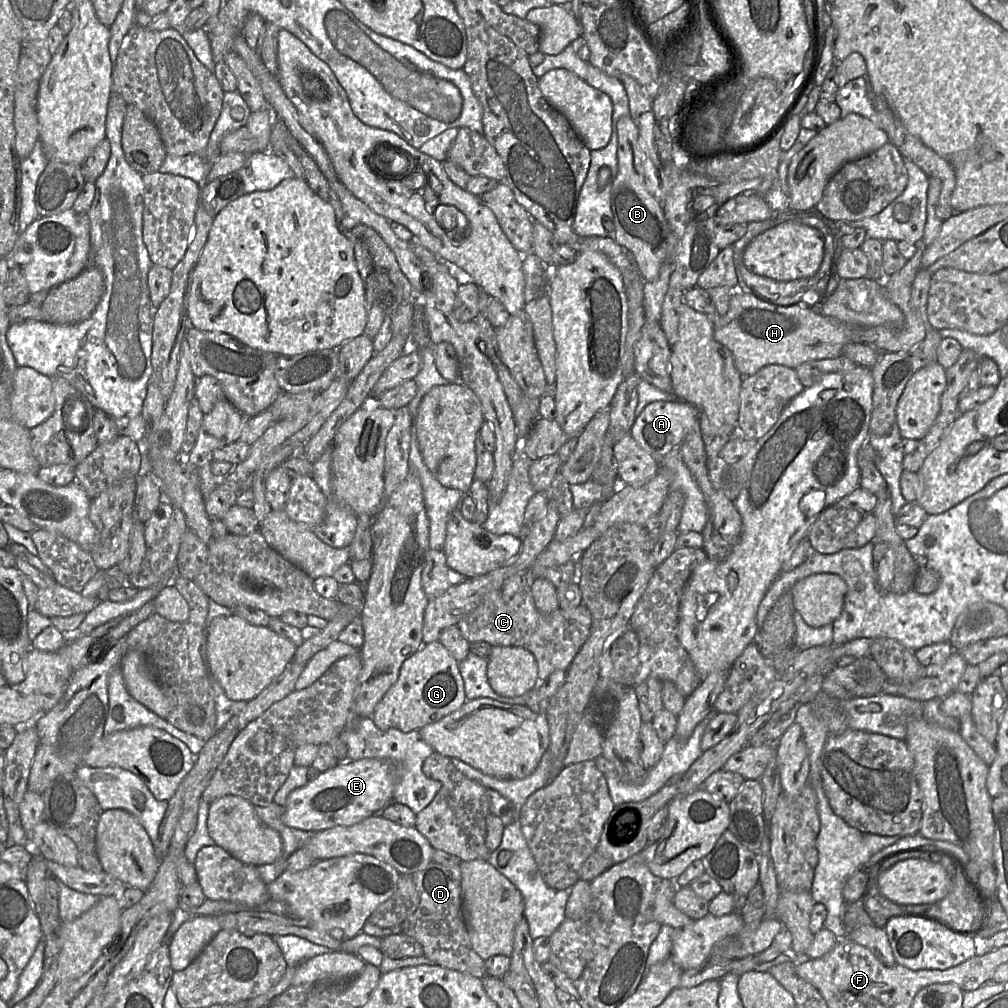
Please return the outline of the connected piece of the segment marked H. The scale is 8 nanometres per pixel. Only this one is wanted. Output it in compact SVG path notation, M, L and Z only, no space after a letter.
M916 244L917 250L912 258L897 272L886 276L883 281L885 292L895 305L897 305L904 315L904 323L901 327L889 326L850 326L840 320L826 316L806 304L793 304L781 306L763 300L751 293L744 293L738 290L733 291L730 298L729 309L724 316L715 316L713 319L714 339L726 347L732 354L736 369L742 377L755 374L762 367L770 364L779 364L795 369L800 364L810 360L820 360L835 358L842 354L843 347L849 342L869 344L881 352L899 352L908 350L912 346L920 343L926 335L925 325L911 306L911 289L917 271L921 268L921 258L926 249L925 245Z

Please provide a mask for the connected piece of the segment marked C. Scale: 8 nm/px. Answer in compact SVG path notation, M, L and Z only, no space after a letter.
M527 587L515 594L509 601L502 597L502 590L494 590L488 593L479 606L464 617L457 624L463 636L470 642L485 641L491 646L516 646L523 647L530 651L538 665L538 678L545 680L553 671L566 671L580 648L588 639L591 626L592 616L583 603L572 609L559 608L549 614L539 612L535 606L531 587Z

